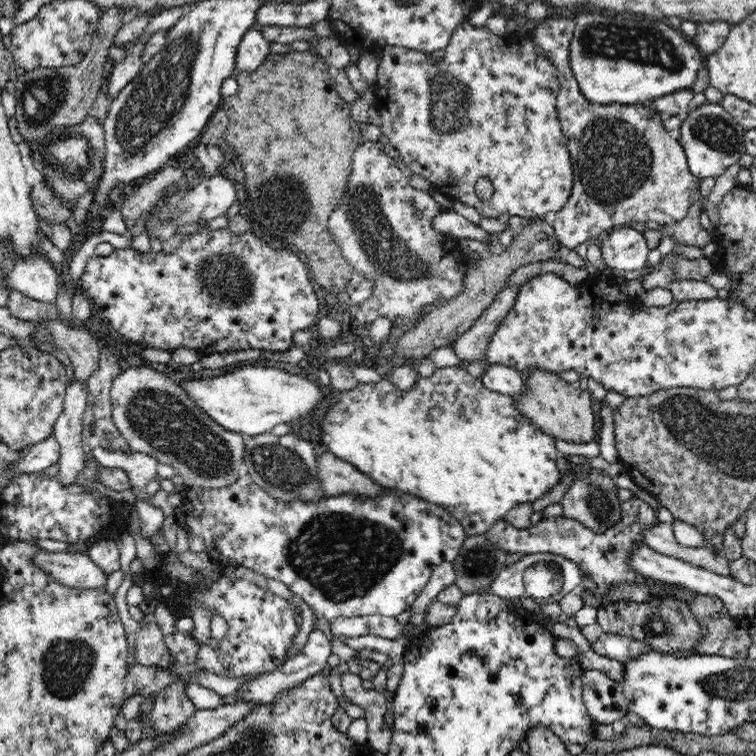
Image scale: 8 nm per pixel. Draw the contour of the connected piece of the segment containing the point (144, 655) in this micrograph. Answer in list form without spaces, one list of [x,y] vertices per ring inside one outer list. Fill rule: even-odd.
[[[156,621],[143,625],[135,639],[135,660],[138,665],[156,666],[166,654],[165,636]]]

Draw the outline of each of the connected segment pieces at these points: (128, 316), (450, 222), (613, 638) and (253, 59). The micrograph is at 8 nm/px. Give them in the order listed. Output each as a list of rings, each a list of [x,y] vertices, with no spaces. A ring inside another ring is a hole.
[[[228,228],[214,231],[204,231],[203,233],[194,233],[184,237],[181,245],[173,253],[166,255],[164,253],[156,253],[149,251],[147,253],[138,253],[136,249],[128,247],[125,249],[113,249],[108,256],[93,255],[81,275],[80,289],[91,300],[93,306],[100,310],[103,323],[110,329],[117,330],[124,338],[132,342],[141,342],[143,346],[161,348],[172,352],[175,348],[184,346],[197,350],[201,358],[214,354],[214,352],[232,352],[233,350],[246,350],[251,348],[263,351],[280,352],[288,350],[292,346],[292,336],[298,330],[304,328],[312,328],[316,324],[316,314],[318,314],[318,296],[312,287],[312,279],[309,270],[304,267],[304,263],[300,258],[296,258],[296,254],[288,254],[286,250],[272,250],[266,242],[254,238],[254,234],[250,232],[239,235],[228,233]]]
[[[454,211],[443,212],[438,216],[434,216],[432,226],[434,226],[434,231],[444,232],[454,238],[474,239],[486,245],[498,242],[496,233],[492,234],[482,230],[478,225],[468,222],[466,218],[456,214]]]
[[[604,633],[594,644],[593,651],[600,656],[618,660],[621,663],[640,656],[644,651],[650,650],[647,643],[634,640],[627,636]]]
[[[254,28],[248,29],[237,48],[235,58],[236,71],[255,71],[270,53],[270,41]]]

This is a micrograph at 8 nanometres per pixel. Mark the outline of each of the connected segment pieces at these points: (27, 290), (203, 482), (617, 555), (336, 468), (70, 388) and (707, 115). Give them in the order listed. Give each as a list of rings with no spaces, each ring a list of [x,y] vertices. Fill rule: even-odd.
[[[44,254],[20,257],[8,270],[4,281],[34,300],[55,303],[61,272],[47,260]]]
[[[126,368],[114,378],[110,391],[112,420],[120,434],[126,439],[129,448],[156,457],[158,462],[169,464],[182,476],[189,487],[220,488],[236,482],[245,471],[245,436],[230,432],[214,422],[179,386],[167,375],[150,368]]]
[[[636,496],[622,502],[622,513],[620,522],[602,534],[592,532],[582,523],[562,514],[556,518],[542,518],[539,523],[525,529],[516,528],[502,518],[495,522],[486,535],[492,547],[494,545],[500,547],[506,551],[506,554],[518,552],[523,557],[538,553],[552,553],[562,556],[565,560],[574,561],[584,576],[580,589],[586,588],[587,592],[591,592],[593,596],[604,596],[608,594],[608,588],[612,584],[620,586],[627,582],[627,584],[639,584],[640,586],[646,582],[646,579],[638,574],[638,571],[634,571],[630,565],[631,550],[642,543],[645,544],[641,532],[659,521],[655,510]]]
[[[322,451],[317,456],[317,471],[319,483],[326,497],[350,493],[362,498],[378,496],[382,491],[388,491],[387,487],[377,484],[358,472],[350,462]]]
[[[74,378],[65,388],[63,409],[53,426],[52,436],[60,445],[59,462],[55,473],[64,487],[76,482],[79,470],[85,467],[82,447],[82,418],[86,412],[88,389]]]
[[[705,104],[693,109],[684,121],[677,134],[678,143],[682,145],[690,172],[699,178],[718,178],[728,166],[739,162],[744,154],[744,136],[745,129],[717,104]]]

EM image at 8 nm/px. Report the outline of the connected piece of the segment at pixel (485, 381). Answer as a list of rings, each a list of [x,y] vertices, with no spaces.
[[[489,363],[479,379],[486,388],[511,397],[521,395],[525,391],[521,373],[504,364]]]

